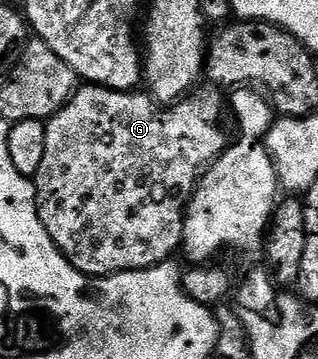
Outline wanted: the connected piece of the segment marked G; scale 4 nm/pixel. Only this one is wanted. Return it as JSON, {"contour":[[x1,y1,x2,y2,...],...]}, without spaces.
{"contour":[[80,85,68,100,68,104,47,120,44,128,46,153,42,153,42,165,38,165,38,173,34,176,36,208,46,233,50,233,54,245,68,258,70,265,74,265,74,269,93,277,116,275,119,271,141,271,159,263,169,262,173,258,172,254,175,251,177,254,181,250,184,241,184,212,188,210,188,201,196,192,196,184,199,183,201,175,230,143,227,133,220,128,220,110,226,107,225,96,223,99,216,91,200,90,193,90,178,103,161,105,152,98,151,94,140,95,139,90,111,91,108,87]]}

